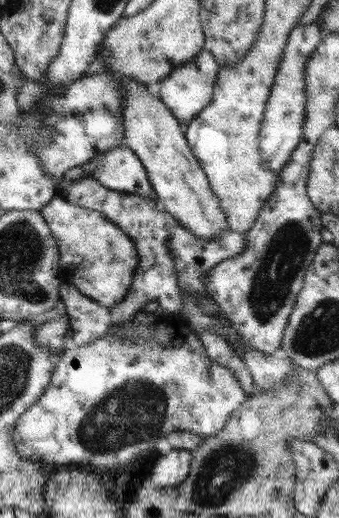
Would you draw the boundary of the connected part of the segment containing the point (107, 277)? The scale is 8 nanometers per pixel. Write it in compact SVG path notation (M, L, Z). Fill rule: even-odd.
M55 194L38 212L57 246L61 282L72 284L82 296L104 308L120 303L137 265L137 252L128 235L104 218L101 212L70 204L59 194Z

